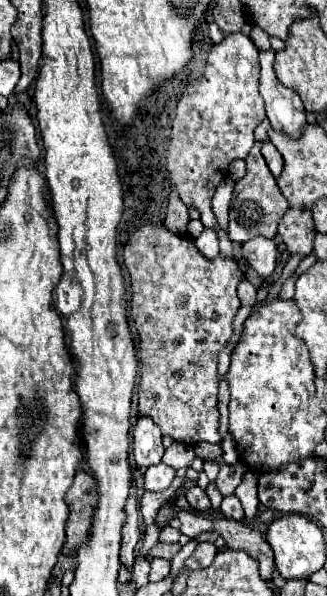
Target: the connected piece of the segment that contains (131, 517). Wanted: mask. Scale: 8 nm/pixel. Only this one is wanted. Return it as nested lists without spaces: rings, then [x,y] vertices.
[[[131,482],[131,492],[125,504],[125,524],[123,524],[123,540],[121,540],[121,564],[133,566],[135,546],[139,544],[139,502],[137,502],[137,486]]]

